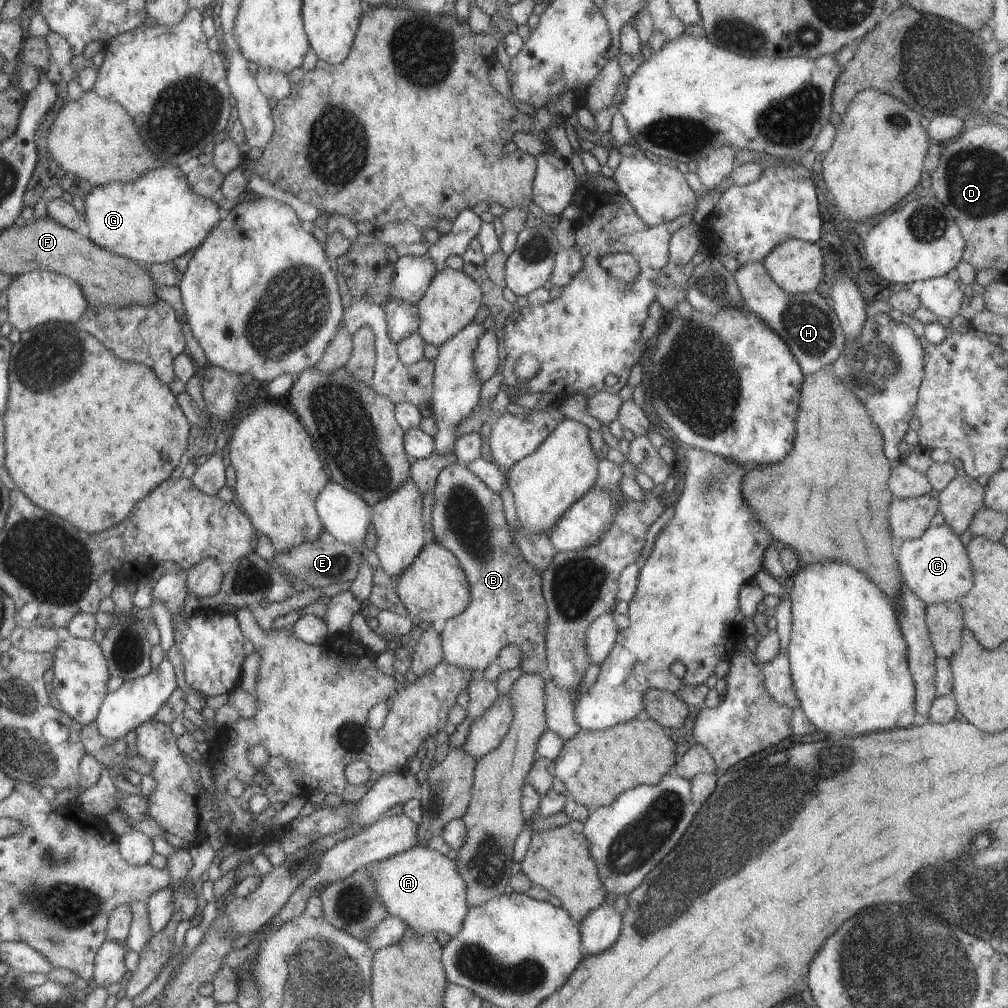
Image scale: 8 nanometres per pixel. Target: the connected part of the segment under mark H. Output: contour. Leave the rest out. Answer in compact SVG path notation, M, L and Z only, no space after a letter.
M760 262L741 264L732 273L739 285L745 306L766 326L769 327L790 348L792 355L800 364L804 375L814 375L826 366L832 365L842 354L845 335L834 310L818 294L810 292L790 295L779 288L768 275Z

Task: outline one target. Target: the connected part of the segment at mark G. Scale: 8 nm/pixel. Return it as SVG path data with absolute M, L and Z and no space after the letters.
M172 165L146 172L135 182L110 182L95 186L92 193L86 196L84 218L89 228L87 236L96 245L148 266L155 263L170 263L190 250L198 249L216 227L216 222L220 222L220 206L217 204L217 198L206 199L194 193L181 168Z

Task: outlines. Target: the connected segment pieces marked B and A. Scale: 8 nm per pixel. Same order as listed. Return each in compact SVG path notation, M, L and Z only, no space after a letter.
M450 463L437 477L432 513L434 540L458 558L472 596L466 611L446 621L439 634L444 661L474 673L484 672L506 646L517 645L523 655L524 670L545 674L548 608L542 578L527 564L512 538L502 498L466 465Z
M418 845L394 857L388 857L384 861L371 863L367 867L370 868L370 878L376 882L378 898L382 900L390 916L404 920L406 925L418 935L442 932L452 938L460 933L469 912L469 905L467 883L463 880L455 860L450 860L447 855L440 855L428 846Z

